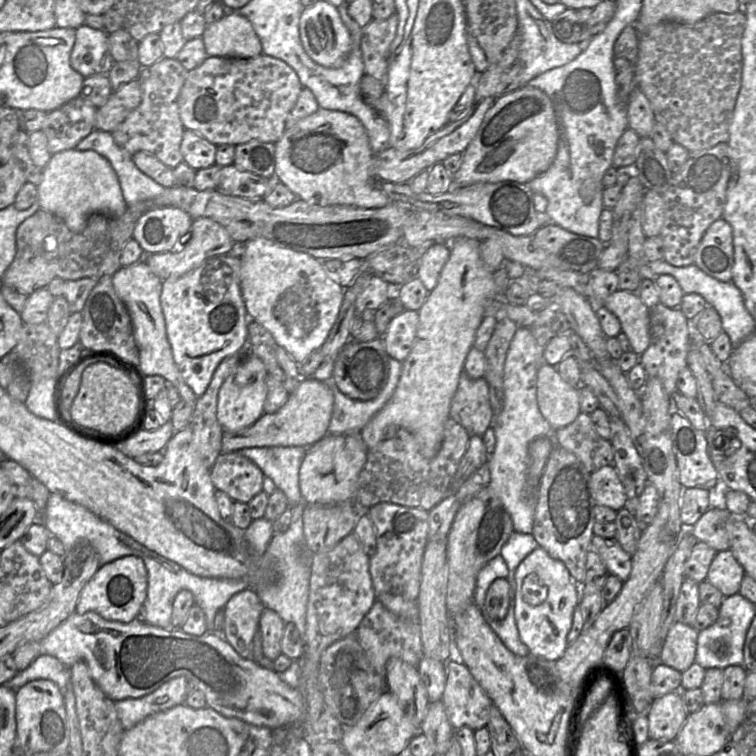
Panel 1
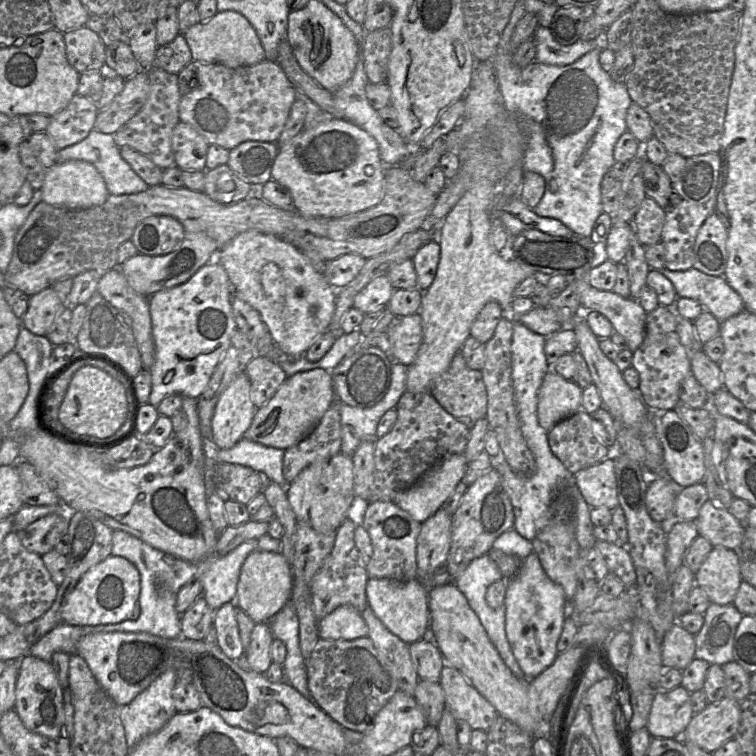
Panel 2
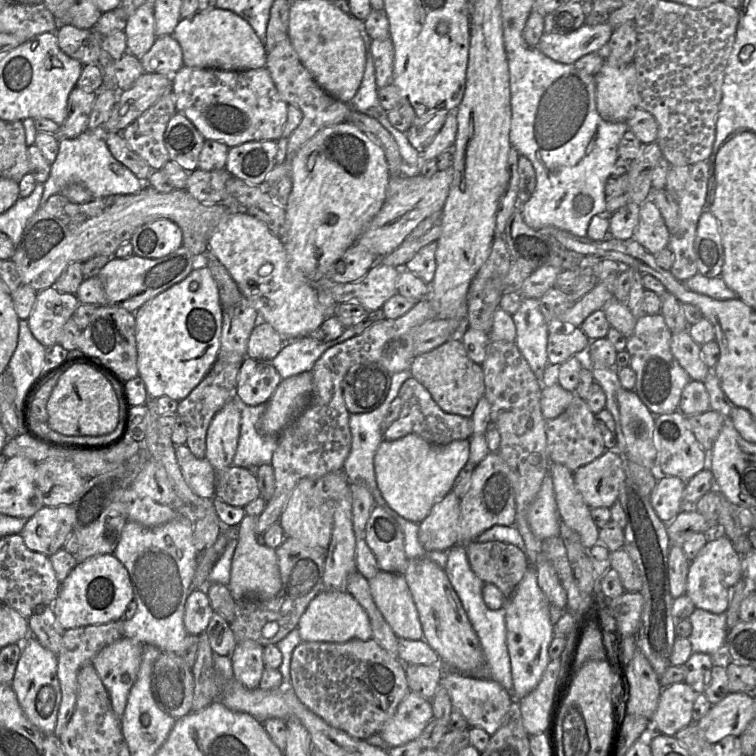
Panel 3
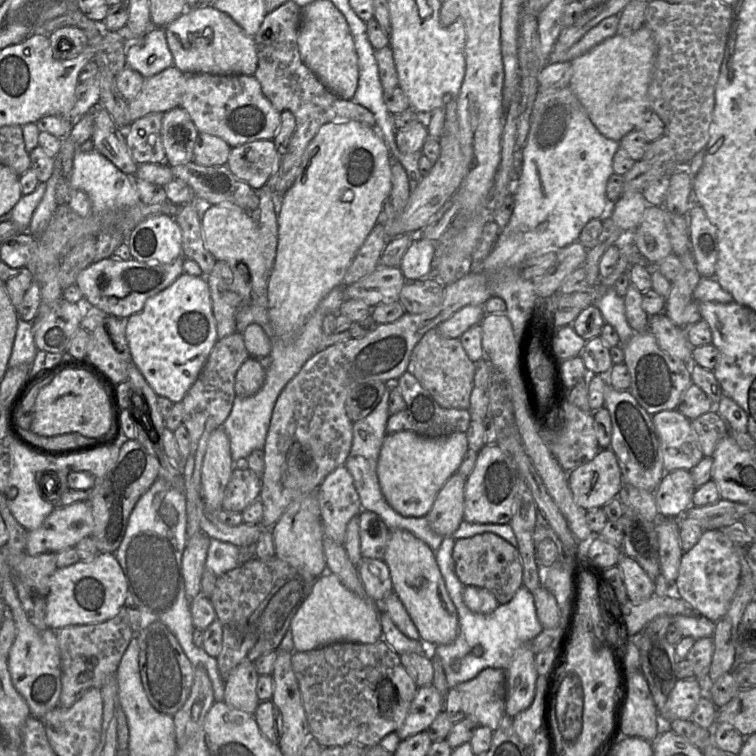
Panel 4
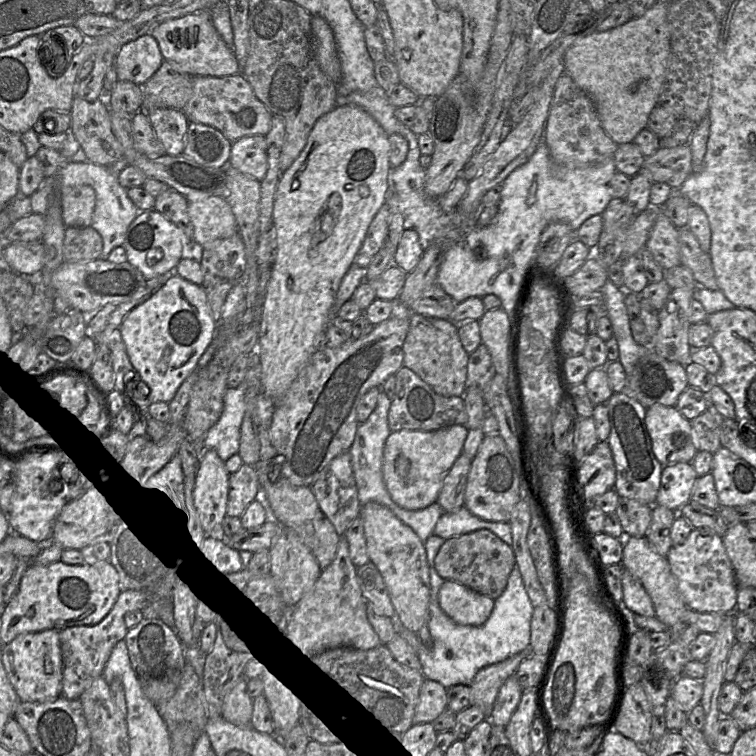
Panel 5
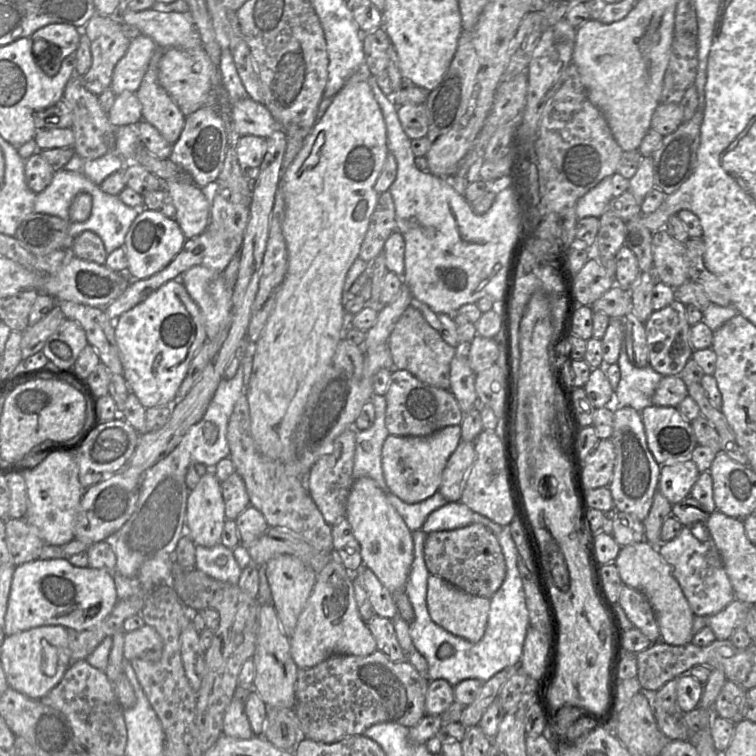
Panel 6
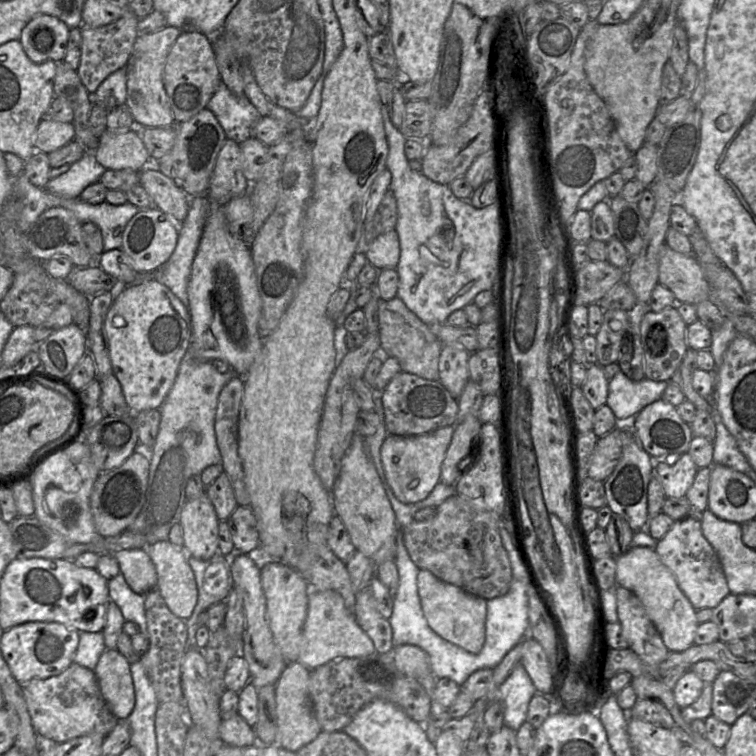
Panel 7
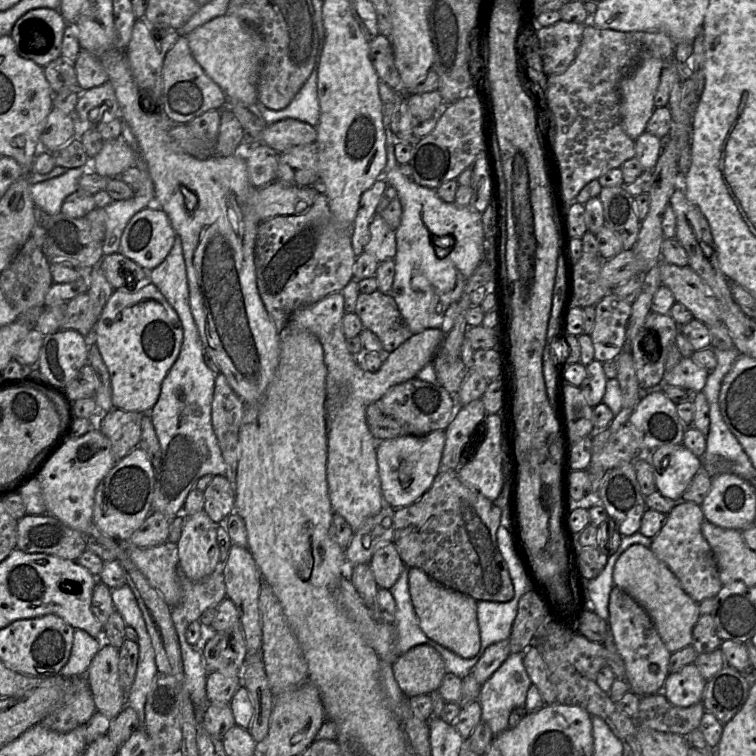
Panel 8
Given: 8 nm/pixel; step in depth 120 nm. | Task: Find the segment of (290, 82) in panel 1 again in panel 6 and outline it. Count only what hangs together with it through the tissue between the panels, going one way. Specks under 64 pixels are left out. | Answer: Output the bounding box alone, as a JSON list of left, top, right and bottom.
[231,97,280,138]

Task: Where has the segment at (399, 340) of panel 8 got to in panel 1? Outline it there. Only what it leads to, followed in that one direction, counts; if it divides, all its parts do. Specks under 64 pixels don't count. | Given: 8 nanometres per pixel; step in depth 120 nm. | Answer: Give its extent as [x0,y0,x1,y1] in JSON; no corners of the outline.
[450,372,494,436]

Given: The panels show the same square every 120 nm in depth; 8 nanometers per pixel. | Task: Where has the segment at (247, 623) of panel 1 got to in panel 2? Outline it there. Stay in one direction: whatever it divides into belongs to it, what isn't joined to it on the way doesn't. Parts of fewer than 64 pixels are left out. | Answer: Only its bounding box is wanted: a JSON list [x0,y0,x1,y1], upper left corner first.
[213,602,243,660]

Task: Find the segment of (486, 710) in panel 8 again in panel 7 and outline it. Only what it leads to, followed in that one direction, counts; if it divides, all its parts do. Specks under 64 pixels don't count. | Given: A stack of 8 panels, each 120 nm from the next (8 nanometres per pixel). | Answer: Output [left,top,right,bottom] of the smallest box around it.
[489,663,538,731]

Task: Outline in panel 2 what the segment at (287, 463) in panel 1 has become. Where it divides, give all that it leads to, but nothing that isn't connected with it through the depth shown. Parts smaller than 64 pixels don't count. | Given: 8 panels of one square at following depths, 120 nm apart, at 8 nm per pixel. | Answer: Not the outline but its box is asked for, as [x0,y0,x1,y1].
[209,437,287,487]

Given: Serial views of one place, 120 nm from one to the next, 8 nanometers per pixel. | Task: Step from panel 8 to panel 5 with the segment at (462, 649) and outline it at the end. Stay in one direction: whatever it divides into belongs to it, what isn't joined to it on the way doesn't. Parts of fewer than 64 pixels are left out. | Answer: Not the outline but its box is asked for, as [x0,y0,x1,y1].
[439,580,495,626]

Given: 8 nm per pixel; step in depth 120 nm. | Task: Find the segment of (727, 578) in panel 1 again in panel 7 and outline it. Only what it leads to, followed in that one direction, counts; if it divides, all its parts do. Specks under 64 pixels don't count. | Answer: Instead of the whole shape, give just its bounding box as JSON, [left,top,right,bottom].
[654,511,730,610]

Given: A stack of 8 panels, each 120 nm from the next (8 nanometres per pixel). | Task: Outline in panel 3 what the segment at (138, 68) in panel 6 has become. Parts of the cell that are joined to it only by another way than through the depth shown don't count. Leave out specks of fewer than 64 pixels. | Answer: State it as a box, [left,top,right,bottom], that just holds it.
[139,35,183,77]

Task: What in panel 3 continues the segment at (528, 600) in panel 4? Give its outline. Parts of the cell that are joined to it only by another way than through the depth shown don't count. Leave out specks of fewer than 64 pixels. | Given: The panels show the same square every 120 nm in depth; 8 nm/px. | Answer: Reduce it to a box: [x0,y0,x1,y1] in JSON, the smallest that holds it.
[444,545,513,694]

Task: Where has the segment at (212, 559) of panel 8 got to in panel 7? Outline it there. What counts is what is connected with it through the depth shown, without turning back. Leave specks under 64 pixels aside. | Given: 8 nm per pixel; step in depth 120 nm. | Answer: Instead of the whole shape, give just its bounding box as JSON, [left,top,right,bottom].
[180,494,219,560]

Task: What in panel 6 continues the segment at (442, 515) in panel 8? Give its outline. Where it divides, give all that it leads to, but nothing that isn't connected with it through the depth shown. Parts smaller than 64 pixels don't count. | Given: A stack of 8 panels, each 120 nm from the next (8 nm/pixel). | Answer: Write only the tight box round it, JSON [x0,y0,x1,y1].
[423,523,506,598]

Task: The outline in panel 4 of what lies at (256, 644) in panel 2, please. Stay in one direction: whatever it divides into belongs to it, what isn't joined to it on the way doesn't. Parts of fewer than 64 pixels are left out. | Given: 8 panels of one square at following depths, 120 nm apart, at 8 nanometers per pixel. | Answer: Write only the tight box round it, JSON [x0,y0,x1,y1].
[223,662,260,715]

